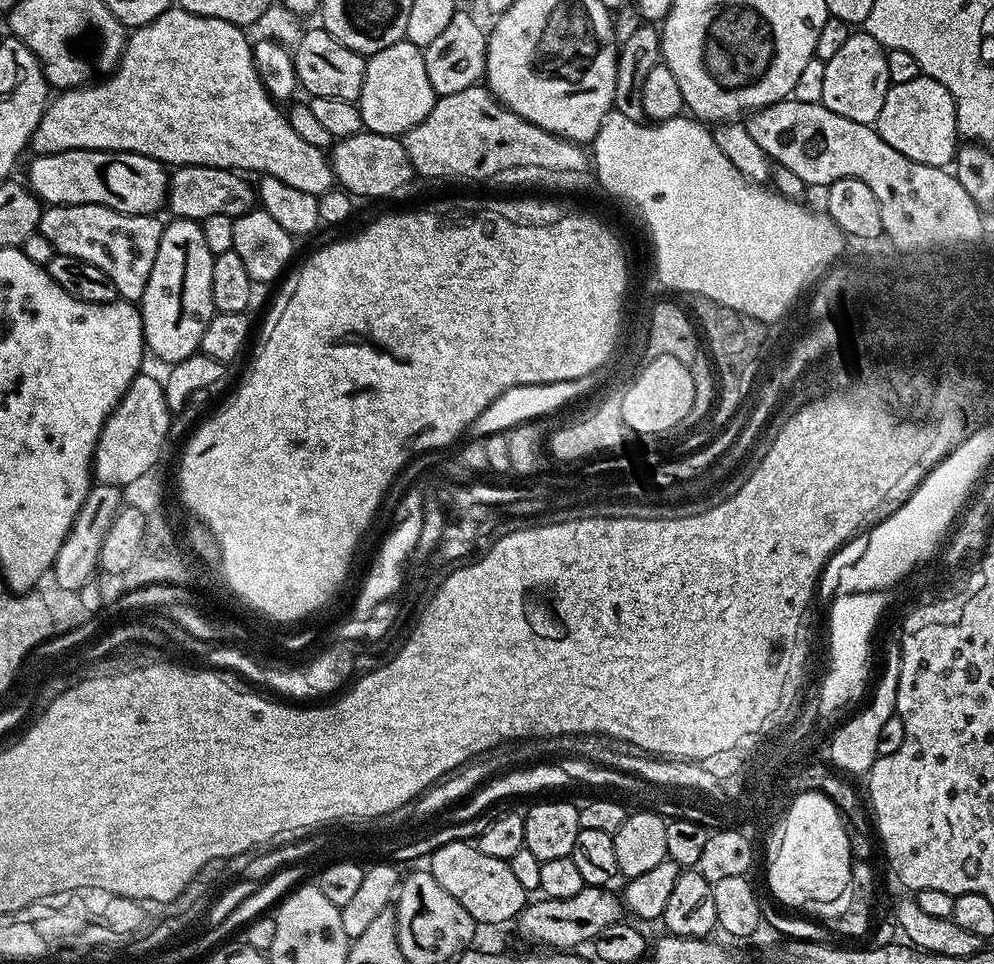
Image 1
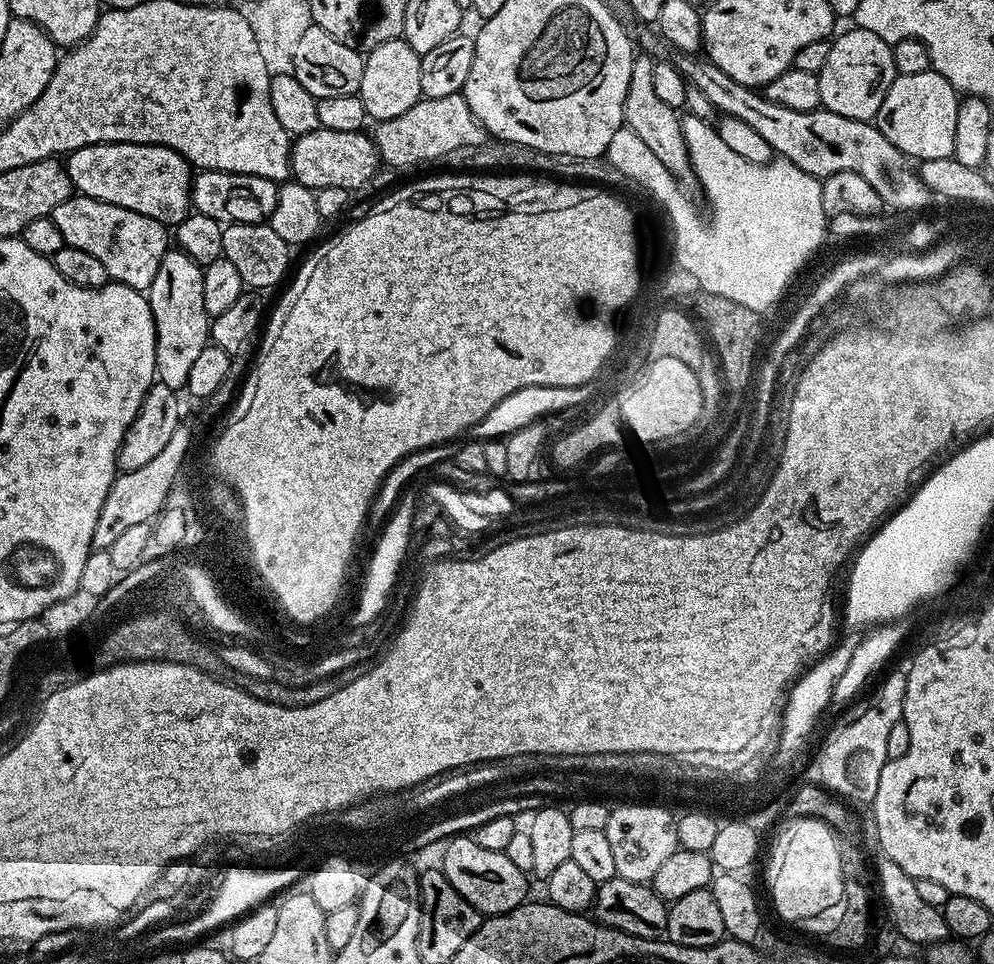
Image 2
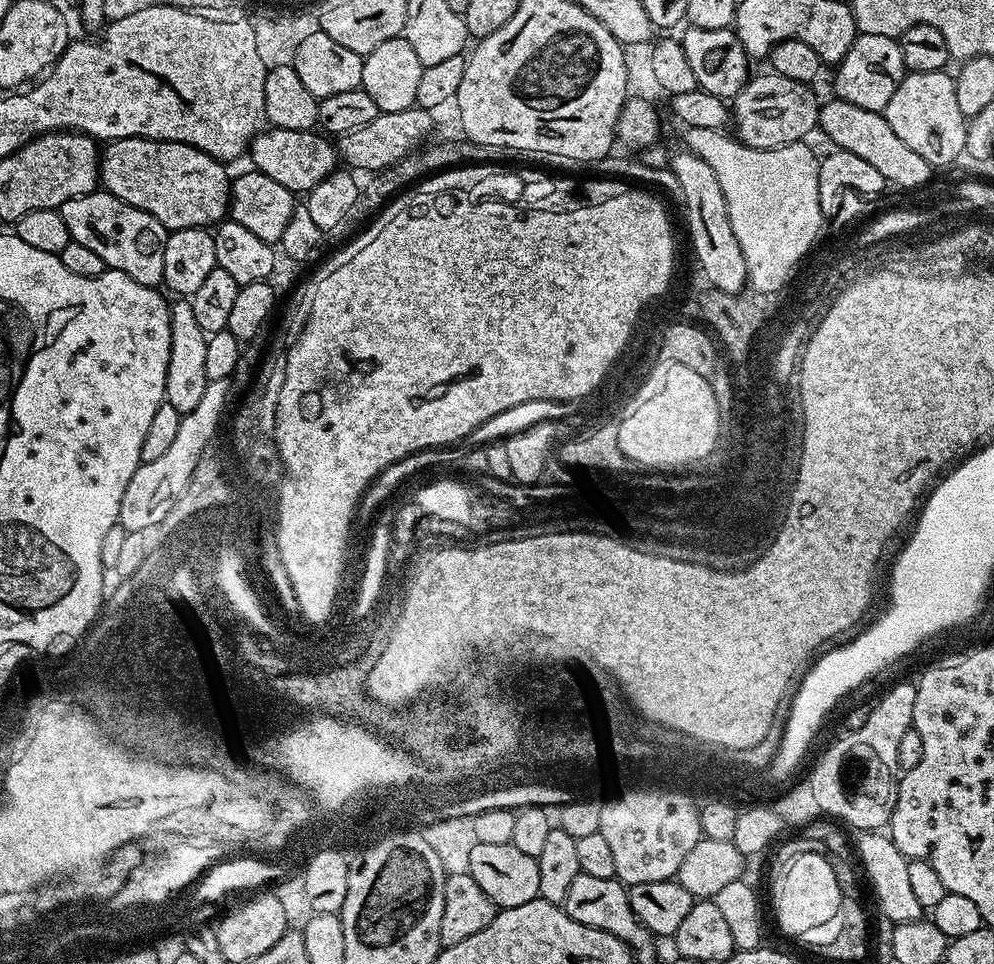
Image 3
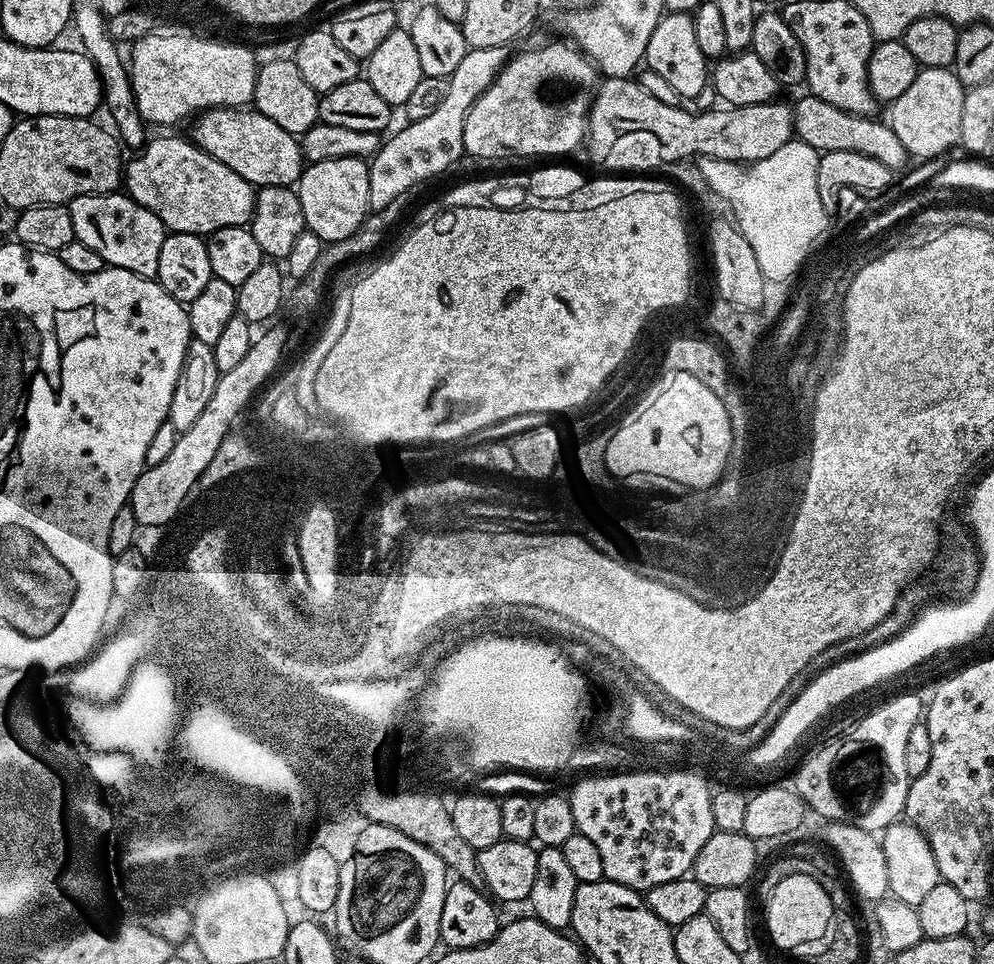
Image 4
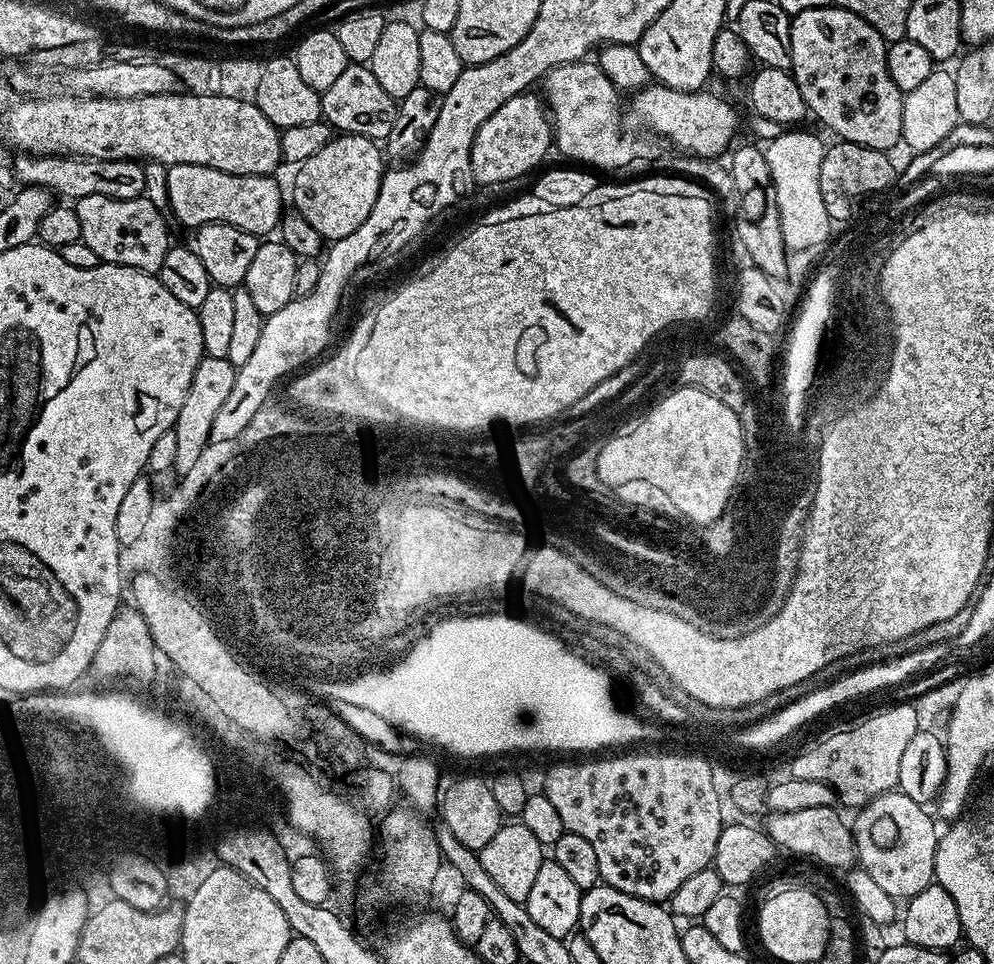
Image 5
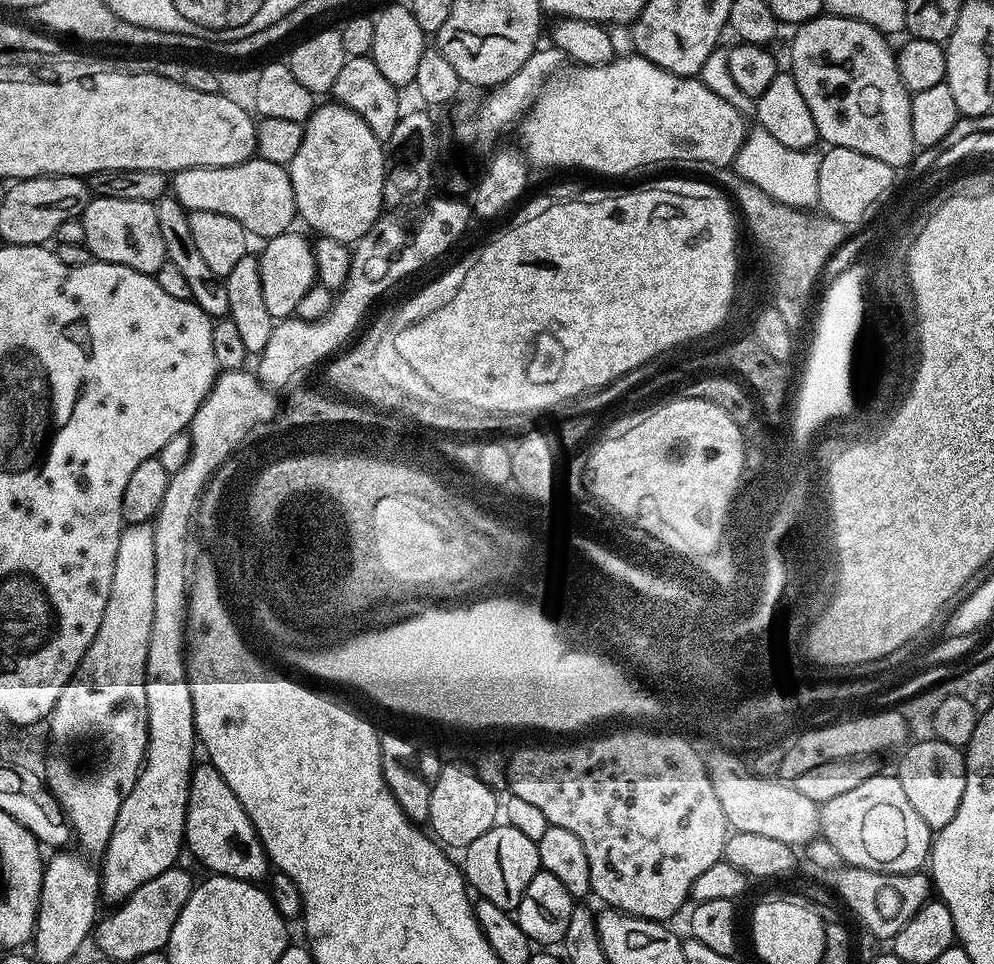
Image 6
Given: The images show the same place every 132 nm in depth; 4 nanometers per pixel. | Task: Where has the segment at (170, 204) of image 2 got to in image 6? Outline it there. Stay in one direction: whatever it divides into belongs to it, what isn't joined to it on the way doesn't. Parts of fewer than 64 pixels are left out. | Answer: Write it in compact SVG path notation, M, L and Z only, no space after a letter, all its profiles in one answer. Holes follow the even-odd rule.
M253 158L221 168L187 168L170 180L171 195L189 212L210 210L210 214L226 214L248 231L249 237L271 238L289 231L297 219L294 186L283 164Z

